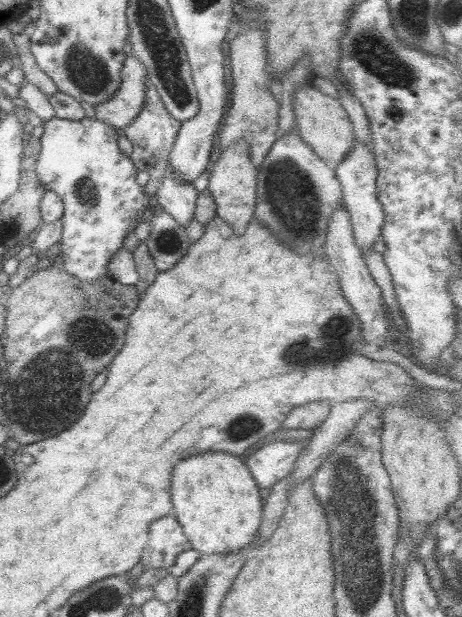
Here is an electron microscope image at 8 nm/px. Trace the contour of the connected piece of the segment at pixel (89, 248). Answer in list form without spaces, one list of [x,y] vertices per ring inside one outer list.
[[[56,116],[43,125],[44,134],[41,137],[36,174],[43,188],[53,191],[63,201],[63,229],[60,241],[62,269],[80,281],[88,283],[101,277],[111,277],[107,270],[111,257],[124,247],[124,239],[128,234],[140,231],[142,226],[136,219],[142,217],[144,209],[150,203],[144,187],[136,182],[139,171],[130,157],[122,154],[118,148],[119,135],[116,129],[103,121],[95,118],[70,120]]]

